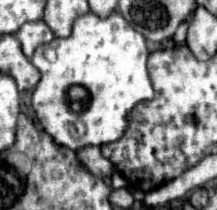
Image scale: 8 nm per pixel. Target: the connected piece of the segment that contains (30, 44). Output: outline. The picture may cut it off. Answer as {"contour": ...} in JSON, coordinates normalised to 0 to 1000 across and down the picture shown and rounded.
{"contour":[[[175,95],[175,105],[129,105],[120,124],[101,124],[101,143],[74,152],[74,171],[83,171],[83,190],[92,190],[92,210],[101,210],[101,238],[111,238],[111,257],[120,257],[129,276],[147,276],[147,257],[157,257],[157,238],[166,238],[175,219],[230,210],[240,181],[249,181],[240,143],[230,143],[194,95]]]}

